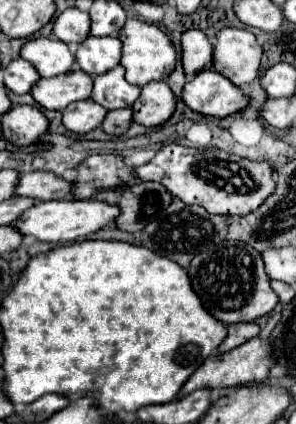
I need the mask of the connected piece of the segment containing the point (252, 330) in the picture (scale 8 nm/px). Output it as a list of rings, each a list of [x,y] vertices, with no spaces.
[[[231,323],[227,327],[227,337],[223,339],[223,343],[219,345],[219,353],[227,353],[239,345],[243,345],[245,341],[253,339],[259,335],[259,325],[257,323]]]

